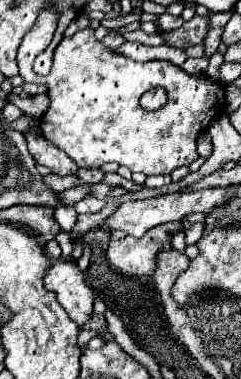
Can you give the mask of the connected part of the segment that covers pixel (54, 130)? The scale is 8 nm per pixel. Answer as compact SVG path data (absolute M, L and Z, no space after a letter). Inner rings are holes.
M89 27L59 43L59 47L55 49L51 73L45 77L33 73L33 61L39 55L39 51L35 53L35 49L29 47L31 45L29 41L31 41L31 35L25 35L17 53L19 75L23 77L23 81L45 85L51 105L47 113L41 117L43 137L55 147L59 147L61 151L65 151L77 163L77 167L101 167L103 163L115 161L119 165L129 167L131 171L141 171L145 175L171 173L173 169L181 165L191 165L199 157L195 149L199 131L207 129L207 125L225 111L225 85L223 83L215 83L205 75L199 75L199 77L187 75L183 69L167 61L137 63L133 59L127 59L104 47L101 41L96 39L94 30ZM149 87L163 87L167 91L169 101L163 109L147 111L139 105L141 95Z

